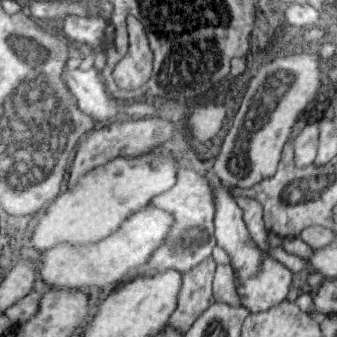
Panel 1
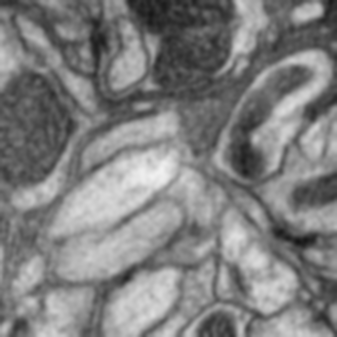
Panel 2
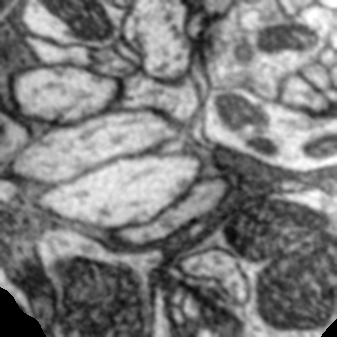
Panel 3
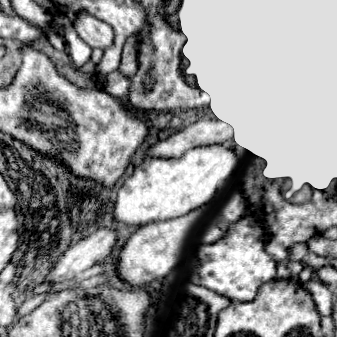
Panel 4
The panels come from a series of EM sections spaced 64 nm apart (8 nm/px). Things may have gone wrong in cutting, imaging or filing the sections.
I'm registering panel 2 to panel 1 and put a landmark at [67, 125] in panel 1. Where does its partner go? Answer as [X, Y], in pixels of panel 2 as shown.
[65, 125]

